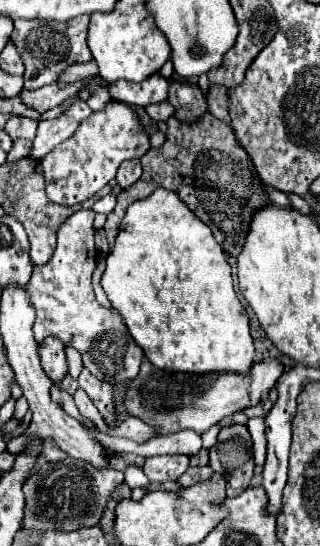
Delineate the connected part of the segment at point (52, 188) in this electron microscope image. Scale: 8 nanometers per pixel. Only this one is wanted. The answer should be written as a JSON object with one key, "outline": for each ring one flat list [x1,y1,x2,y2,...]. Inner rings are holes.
{"outline":[[111,100,103,112,93,112,77,132,55,146,43,160,43,174,47,182,47,198,61,206,75,206,93,198,109,180,115,178,123,160,141,158,149,150,149,136,141,128,137,114,125,102]]}

